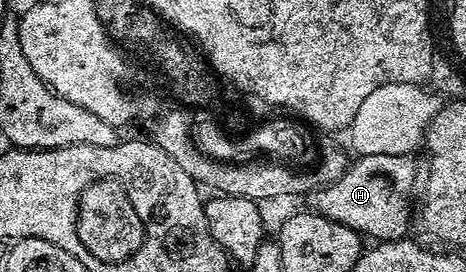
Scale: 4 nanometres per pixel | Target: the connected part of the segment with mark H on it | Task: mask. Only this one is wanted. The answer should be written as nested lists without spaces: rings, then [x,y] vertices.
[[[360,154],[348,165],[347,171],[336,182],[312,190],[309,195],[310,209],[334,222],[353,228],[360,236],[366,236],[376,243],[398,242],[404,237],[407,225],[413,222],[411,193],[416,193],[415,162],[411,154]]]

